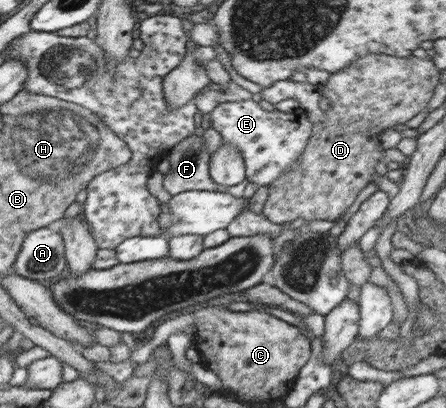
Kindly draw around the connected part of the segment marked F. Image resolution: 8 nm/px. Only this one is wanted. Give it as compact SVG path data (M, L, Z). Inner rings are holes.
M192 136L181 140L167 154L161 167L165 178L163 188L175 196L187 190L206 190L217 192L222 188L215 184L207 172L210 154L202 136Z

